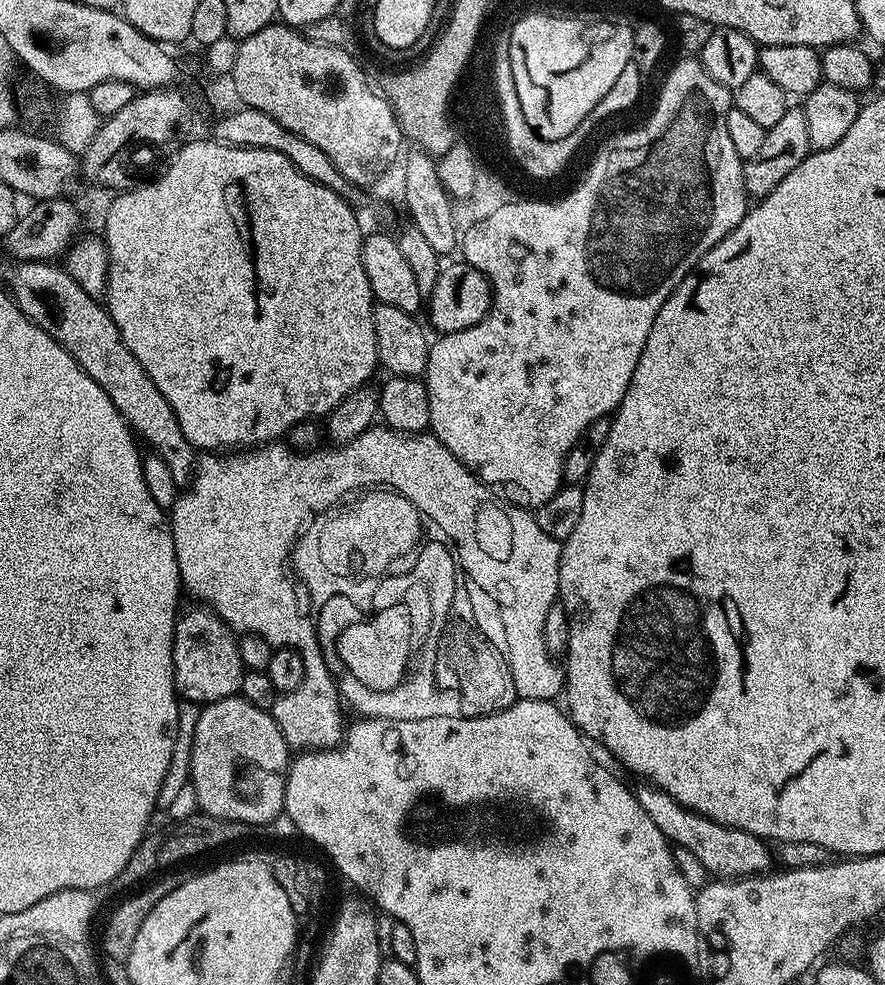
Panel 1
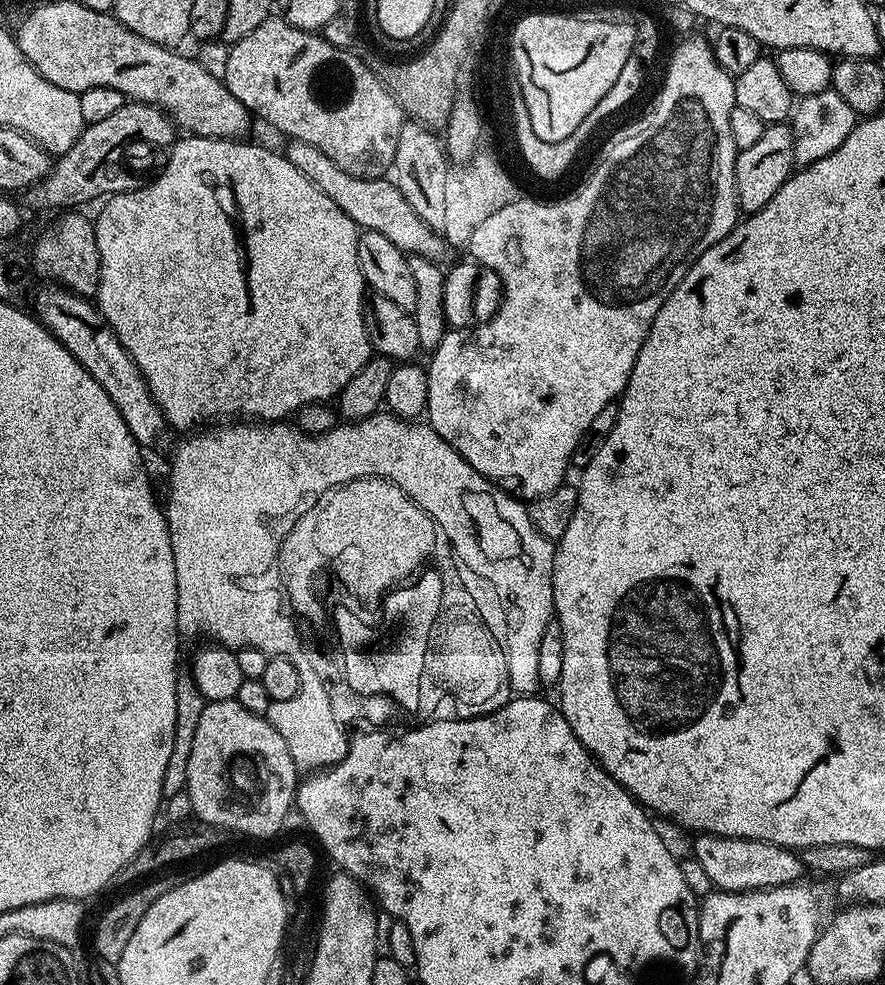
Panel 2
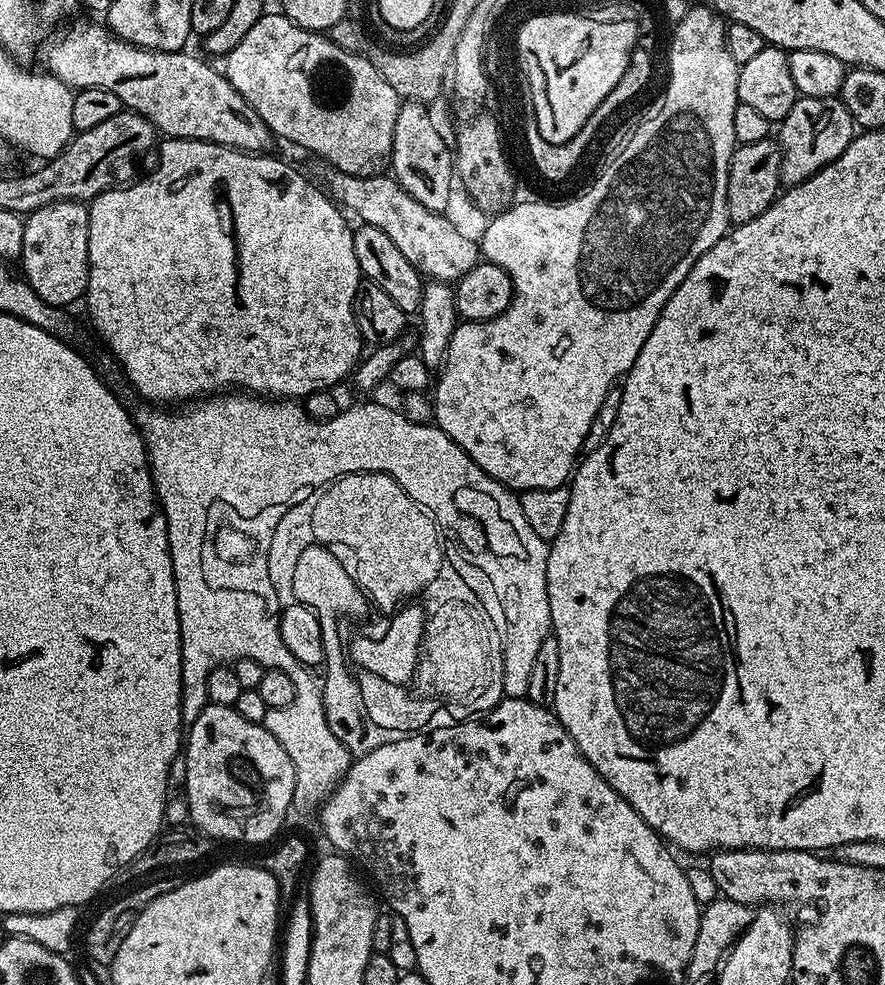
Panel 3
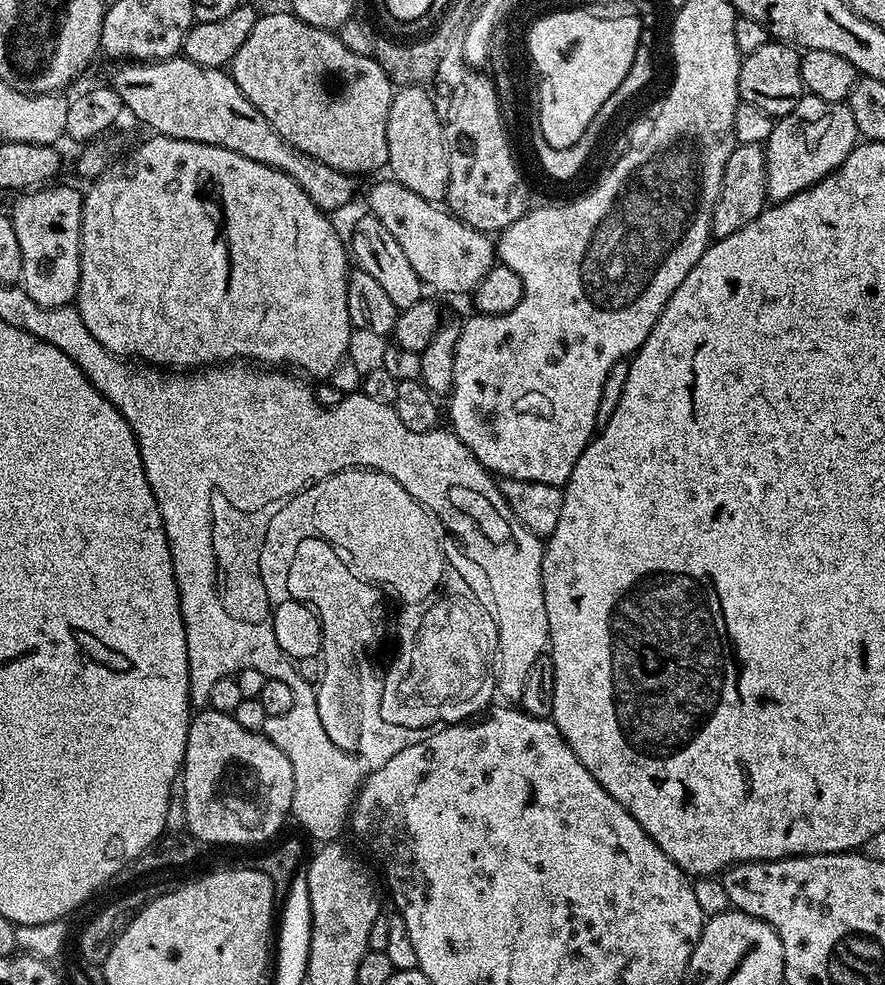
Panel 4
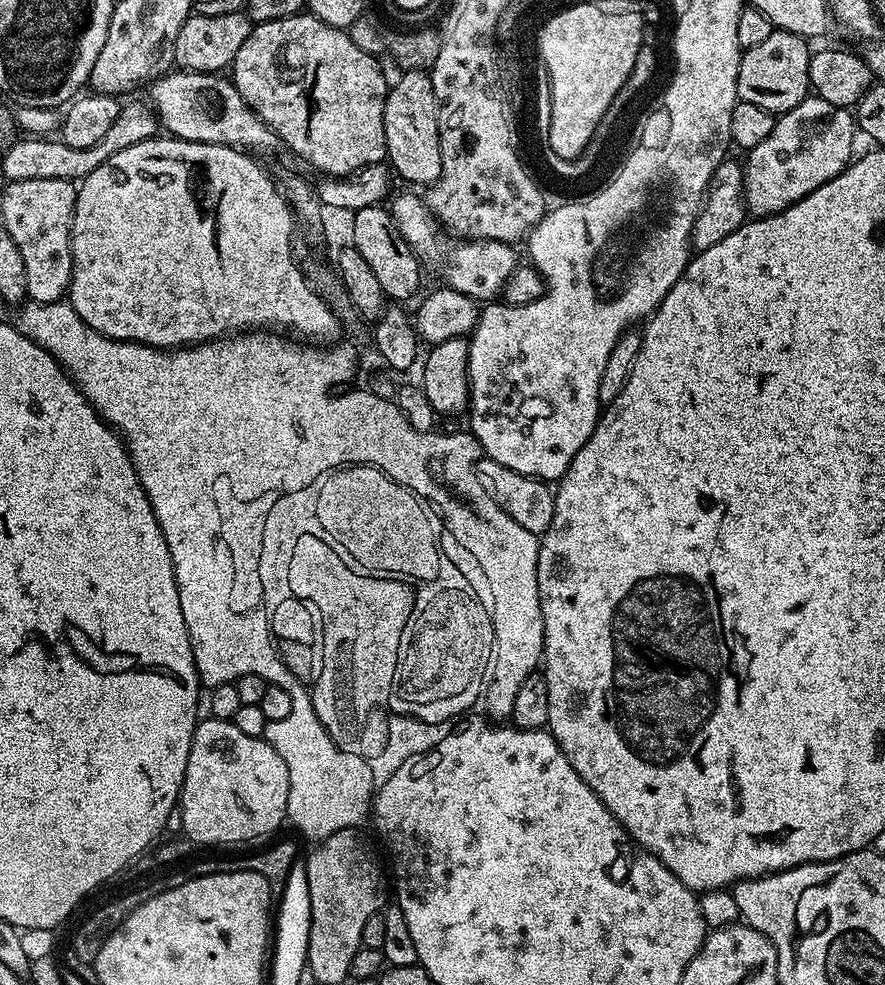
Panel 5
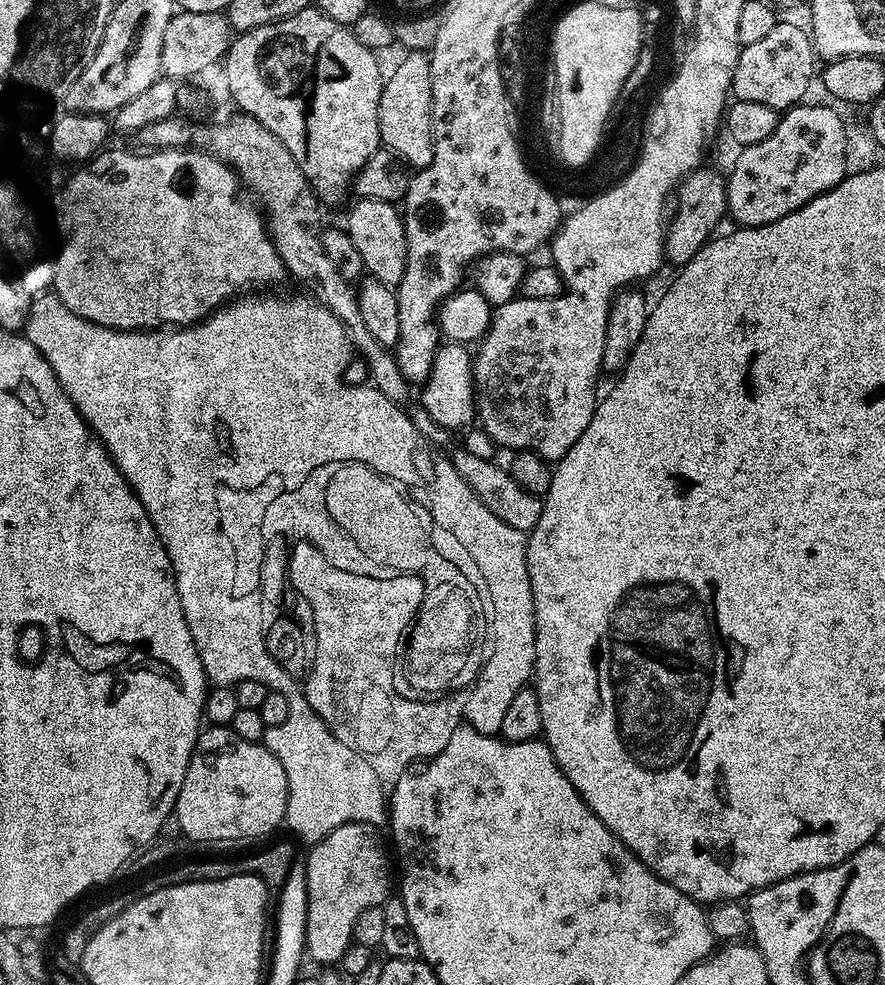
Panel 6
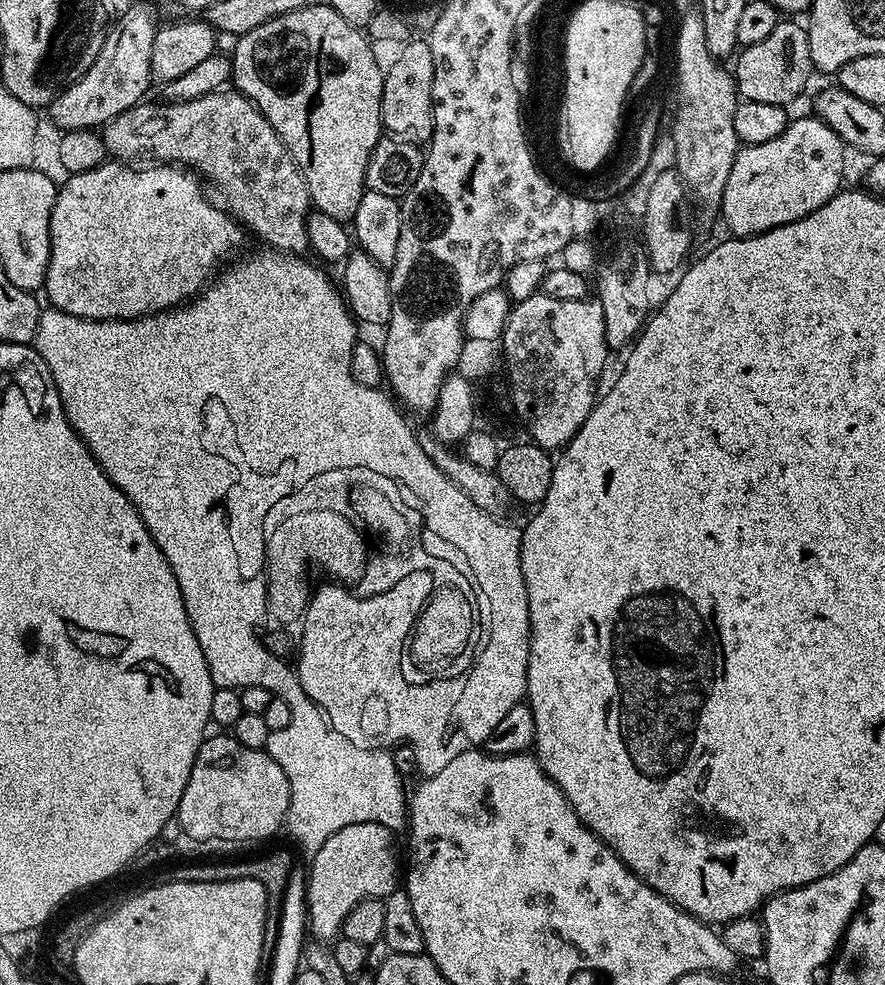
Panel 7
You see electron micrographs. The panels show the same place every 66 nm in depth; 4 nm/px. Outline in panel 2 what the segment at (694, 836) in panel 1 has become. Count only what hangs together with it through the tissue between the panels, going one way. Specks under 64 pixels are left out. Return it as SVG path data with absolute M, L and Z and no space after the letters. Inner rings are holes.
M700 834L695 837L692 844L691 855L706 870L710 877L713 889L721 892L756 892L759 888L777 888L783 884L795 884L805 875L804 863L800 861L799 855L791 848L783 848L770 842L751 840L750 838L730 838L729 836L714 836L711 834Z

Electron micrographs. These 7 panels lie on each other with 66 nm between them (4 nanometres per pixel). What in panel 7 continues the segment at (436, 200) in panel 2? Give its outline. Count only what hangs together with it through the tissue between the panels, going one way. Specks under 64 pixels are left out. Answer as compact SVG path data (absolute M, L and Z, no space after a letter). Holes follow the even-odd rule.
M425 39L409 41L402 50L401 58L385 71L380 118L383 127L391 135L418 144L427 143L433 132L432 92L433 54Z

